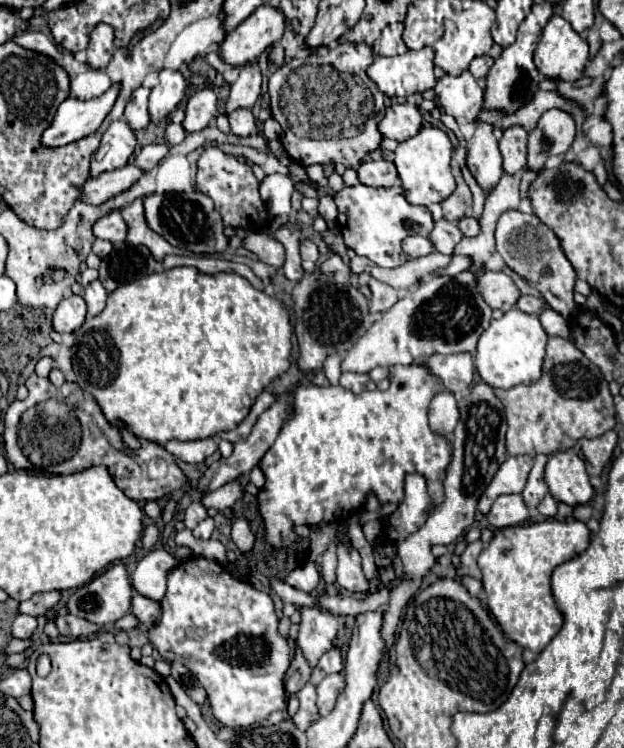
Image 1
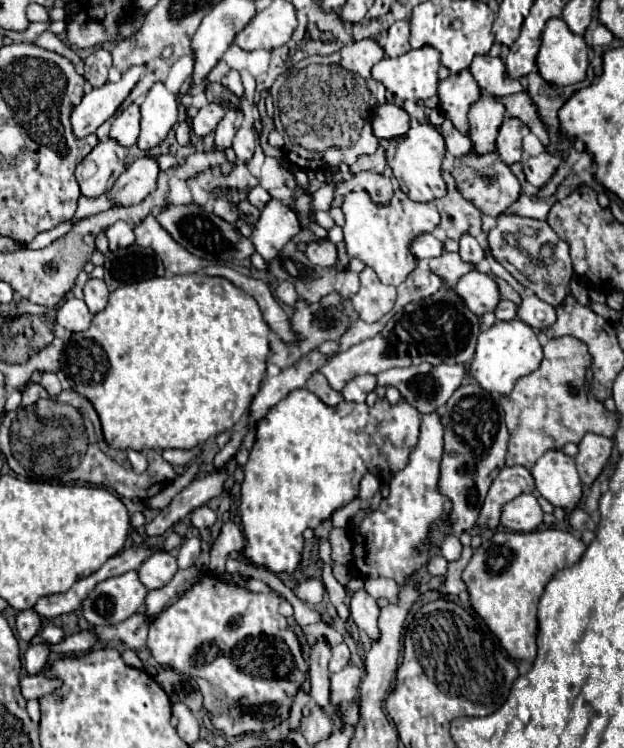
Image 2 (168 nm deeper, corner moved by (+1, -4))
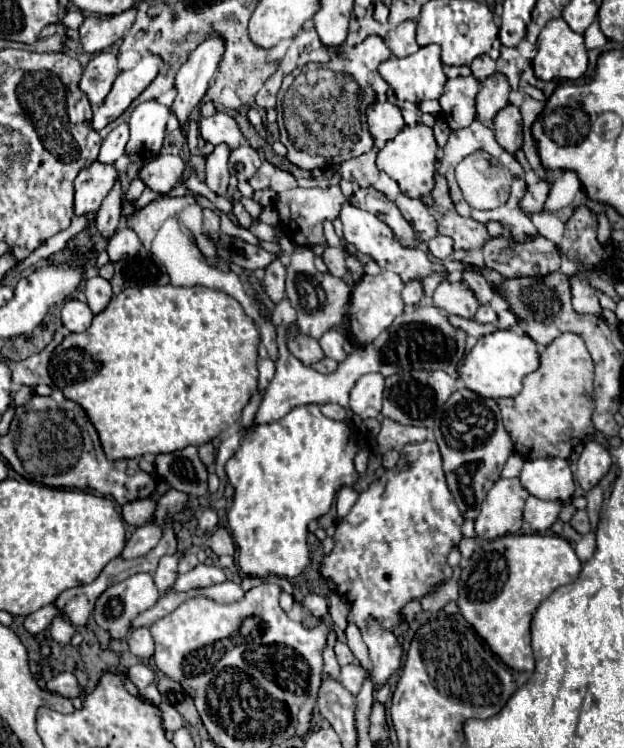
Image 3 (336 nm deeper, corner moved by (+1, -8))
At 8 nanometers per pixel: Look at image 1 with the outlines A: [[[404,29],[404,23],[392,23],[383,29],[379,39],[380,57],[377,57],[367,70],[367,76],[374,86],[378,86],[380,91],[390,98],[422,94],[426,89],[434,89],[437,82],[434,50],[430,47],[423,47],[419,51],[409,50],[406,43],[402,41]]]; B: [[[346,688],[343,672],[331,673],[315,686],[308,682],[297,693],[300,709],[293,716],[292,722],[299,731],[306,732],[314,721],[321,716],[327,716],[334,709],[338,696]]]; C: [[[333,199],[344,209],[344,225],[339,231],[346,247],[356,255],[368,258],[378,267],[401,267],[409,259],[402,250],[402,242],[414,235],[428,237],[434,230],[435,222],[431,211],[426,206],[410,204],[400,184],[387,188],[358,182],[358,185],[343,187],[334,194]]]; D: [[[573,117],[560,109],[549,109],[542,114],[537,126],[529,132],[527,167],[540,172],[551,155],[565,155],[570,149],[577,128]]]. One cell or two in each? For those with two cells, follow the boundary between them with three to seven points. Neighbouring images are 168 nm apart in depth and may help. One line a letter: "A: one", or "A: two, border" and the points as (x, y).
A: two, border (408, 50), (402, 54), (380, 56)
B: two, border (317, 686), (316, 706), (321, 715)
C: one
D: one

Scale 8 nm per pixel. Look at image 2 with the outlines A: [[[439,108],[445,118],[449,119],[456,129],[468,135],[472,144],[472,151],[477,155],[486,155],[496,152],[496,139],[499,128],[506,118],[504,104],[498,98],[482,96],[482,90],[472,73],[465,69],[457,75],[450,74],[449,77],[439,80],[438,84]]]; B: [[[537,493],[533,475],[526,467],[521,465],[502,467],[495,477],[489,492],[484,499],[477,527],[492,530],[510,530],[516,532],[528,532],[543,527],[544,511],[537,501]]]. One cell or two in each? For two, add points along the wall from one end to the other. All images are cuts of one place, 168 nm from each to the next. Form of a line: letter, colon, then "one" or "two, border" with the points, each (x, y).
A: two, border (481, 95), (468, 110), (468, 134)
B: two, border (535, 493), (521, 493), (505, 502), (500, 508), (500, 528)

